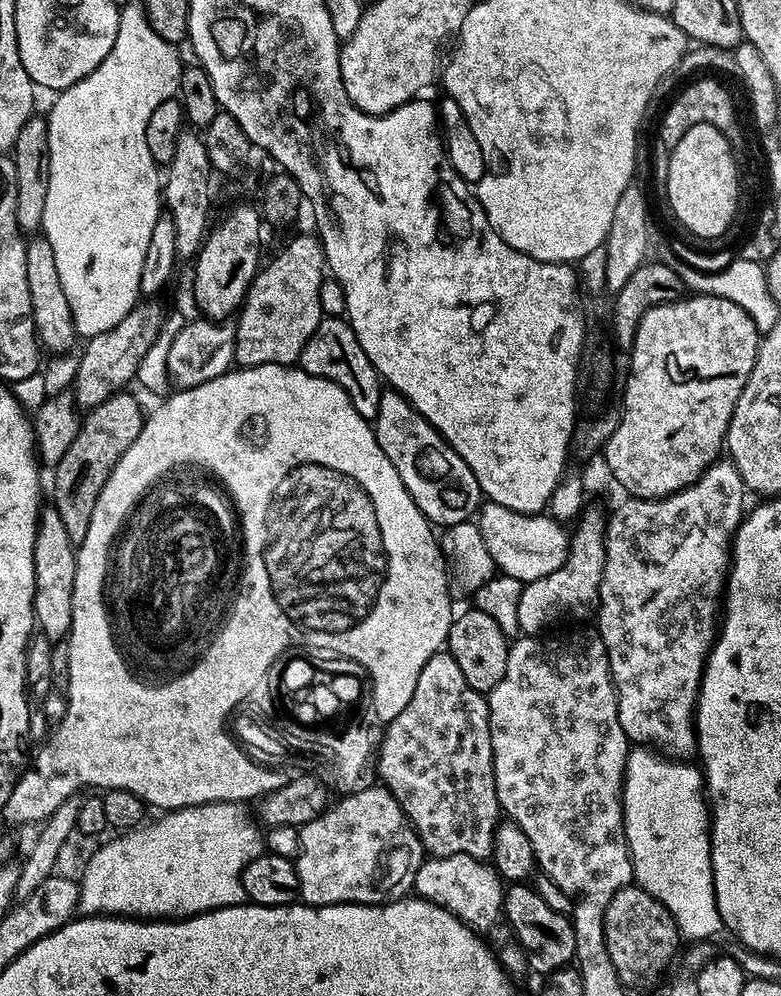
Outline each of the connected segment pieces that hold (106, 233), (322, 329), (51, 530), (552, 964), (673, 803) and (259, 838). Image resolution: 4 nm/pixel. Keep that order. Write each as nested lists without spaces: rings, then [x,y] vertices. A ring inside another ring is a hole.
[[[143,3],[123,5],[120,8],[120,25],[118,38],[114,38],[114,46],[110,54],[86,78],[82,78],[74,86],[63,89],[60,96],[52,104],[52,109],[46,112],[48,121],[48,149],[50,150],[50,194],[46,194],[46,214],[42,225],[42,234],[50,242],[54,250],[54,262],[58,266],[58,278],[62,278],[62,290],[66,290],[66,298],[70,302],[70,310],[74,318],[77,337],[87,338],[108,332],[132,308],[136,307],[140,296],[140,275],[142,262],[146,262],[146,250],[152,241],[154,226],[162,214],[162,172],[155,158],[150,154],[150,146],[146,146],[146,126],[150,122],[150,114],[162,106],[162,102],[173,99],[180,86],[182,63],[177,45],[166,42],[154,34],[148,19],[144,17]]]
[[[325,318],[321,320],[318,330],[314,330],[310,342],[306,342],[298,364],[311,376],[326,378],[330,382],[342,386],[342,390],[346,390],[350,402],[354,402],[354,410],[358,410],[358,414],[362,414],[364,420],[375,421],[382,381],[379,374],[376,373],[376,367],[370,362],[370,358],[366,358],[366,350],[362,350],[362,342],[358,342],[347,319]]]
[[[48,506],[41,511],[40,522],[36,525],[36,541],[34,542],[34,606],[32,615],[45,637],[49,641],[63,641],[72,631],[72,619],[74,618],[74,570],[76,569],[77,545],[72,543],[70,534],[66,532],[66,526],[62,524],[62,518],[55,506]]]
[[[512,882],[507,885],[502,916],[511,925],[516,938],[522,938],[522,941],[526,940],[536,950],[536,952],[527,952],[536,954],[534,958],[538,960],[538,964],[535,964],[531,971],[536,974],[551,974],[573,963],[576,955],[576,943],[574,942],[572,922],[565,913],[563,916],[558,909],[551,908],[534,889],[527,888],[528,886],[524,882]],[[538,950],[546,956],[544,960],[540,958]]]
[[[636,746],[629,751],[628,761],[624,766],[624,787],[622,789],[622,799],[624,801],[624,833],[628,839],[628,853],[632,855],[632,875],[635,883],[644,888],[674,918],[676,929],[680,931],[681,937],[692,939],[692,942],[704,942],[715,934],[719,928],[722,928],[722,921],[718,914],[718,902],[714,894],[714,878],[712,877],[712,834],[710,831],[710,808],[706,803],[705,793],[702,791],[702,776],[695,767],[689,766],[684,762],[673,762],[669,757],[653,750],[648,746]]]
[[[214,802],[213,804],[195,804],[189,808],[174,808],[163,813],[161,820],[145,823],[143,826],[125,831],[117,840],[104,844],[88,860],[84,868],[84,877],[79,877],[80,907],[79,911],[84,916],[126,916],[129,918],[183,918],[185,916],[197,916],[200,912],[213,912],[215,908],[229,908],[235,904],[245,903],[244,882],[242,873],[244,868],[254,858],[258,858],[265,851],[264,838],[257,821],[250,815],[243,803]]]

